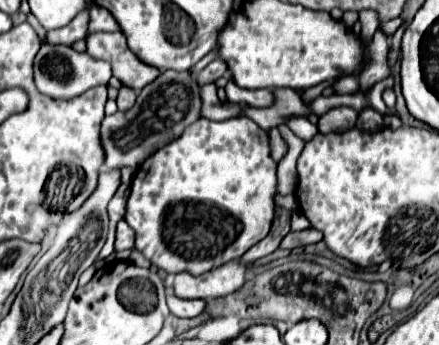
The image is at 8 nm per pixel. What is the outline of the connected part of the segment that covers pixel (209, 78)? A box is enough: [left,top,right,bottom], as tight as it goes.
[198,58,228,84]

